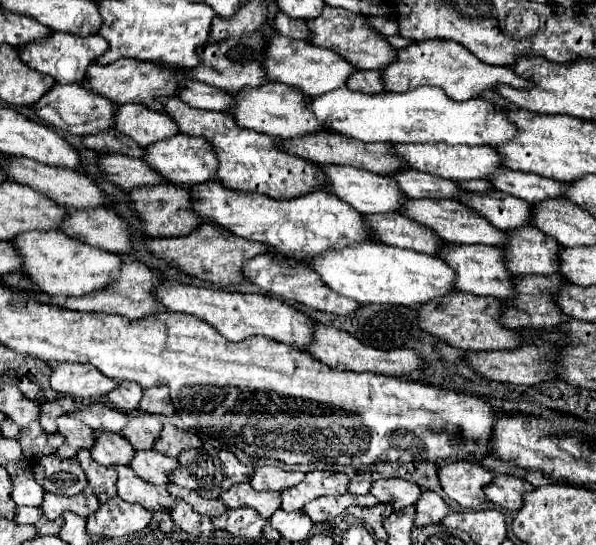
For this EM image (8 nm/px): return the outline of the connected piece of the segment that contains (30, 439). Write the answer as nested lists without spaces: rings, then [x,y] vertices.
[[[32,421],[28,427],[18,427],[16,439],[22,445],[22,451],[28,461],[38,461],[44,455],[56,453],[56,447],[64,443],[60,435],[48,435],[42,431],[38,421]]]

